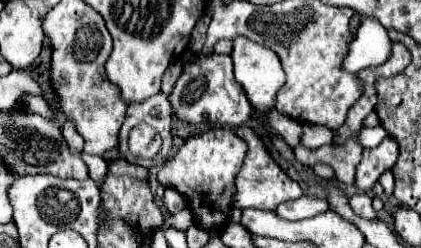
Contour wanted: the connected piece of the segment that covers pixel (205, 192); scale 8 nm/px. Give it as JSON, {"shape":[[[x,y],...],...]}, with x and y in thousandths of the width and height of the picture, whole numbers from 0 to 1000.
{"shape":[[[504,516],[475,548],[461,548],[432,581],[409,645],[399,645],[375,694],[375,726],[390,750],[432,774],[461,855],[466,903],[489,927],[527,927],[542,895],[542,855],[556,790],[556,710],[565,702],[584,629],[584,573],[570,565],[551,524]]]}

